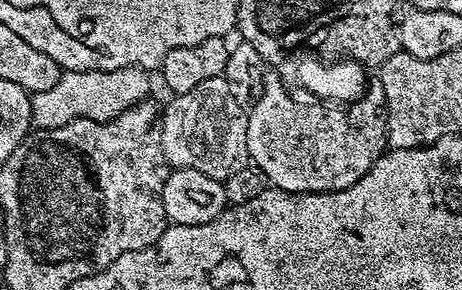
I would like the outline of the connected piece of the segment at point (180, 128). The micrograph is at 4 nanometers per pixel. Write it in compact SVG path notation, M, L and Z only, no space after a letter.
M224 77L220 79L212 79L211 81L202 81L200 85L195 85L195 89L191 89L182 95L173 95L170 98L170 103L167 102L163 107L163 114L161 117L161 136L163 137L163 153L165 154L165 162L169 164L170 168L176 169L178 167L187 167L189 169L199 169L199 173L207 173L207 177L215 177L216 179L224 181L231 177L244 167L250 166L251 160L249 158L249 150L247 149L247 121L249 120L246 108L239 101L235 101L235 96L231 93L231 89L227 86L227 81Z

